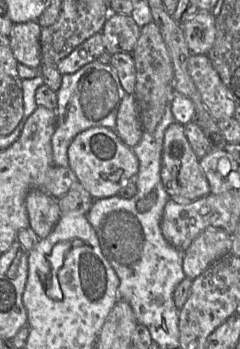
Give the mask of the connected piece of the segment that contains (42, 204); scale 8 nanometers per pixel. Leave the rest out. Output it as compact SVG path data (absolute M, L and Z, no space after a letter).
M33 189L27 194L25 204L30 228L40 239L47 237L62 215L57 200L44 190Z

